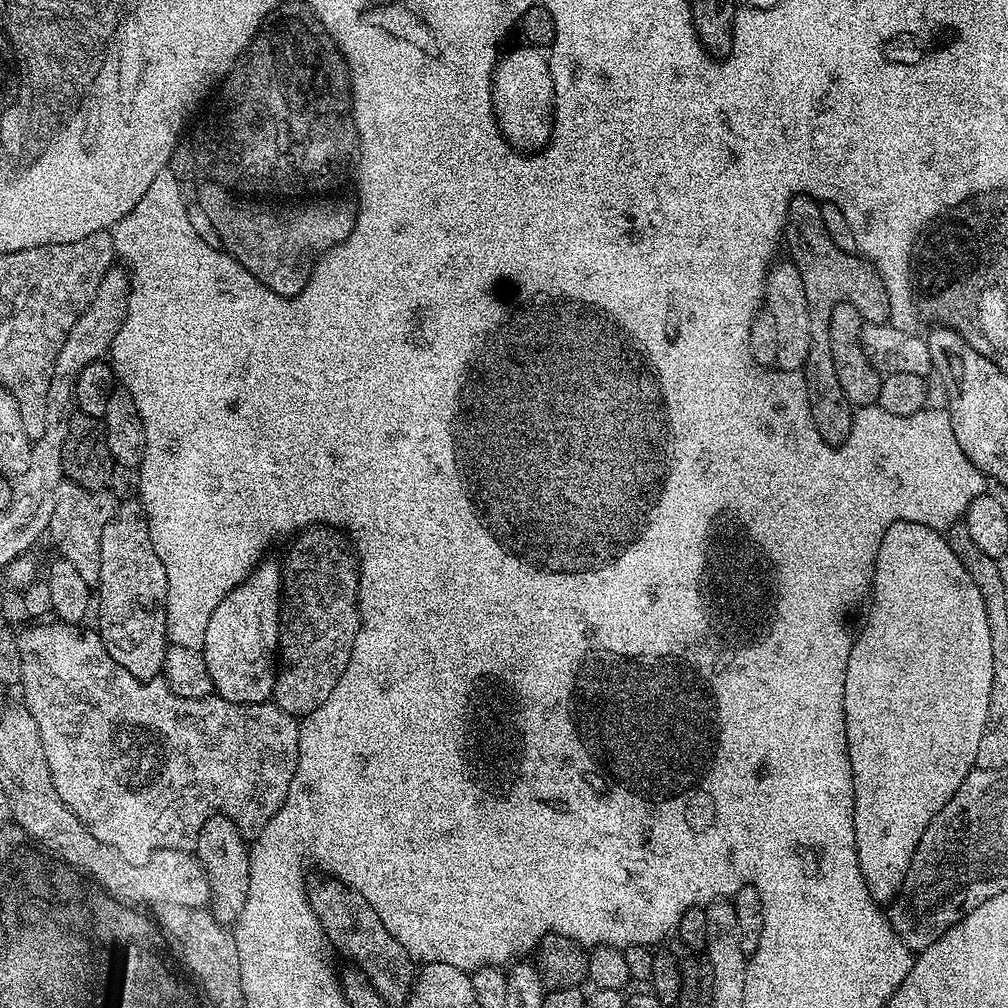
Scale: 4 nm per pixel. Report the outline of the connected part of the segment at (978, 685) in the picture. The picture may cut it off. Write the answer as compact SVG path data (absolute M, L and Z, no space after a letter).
M899 520L891 524L884 532L882 538L882 546L878 546L878 558L872 569L872 583L870 585L870 601L872 605L868 608L868 617L864 620L864 629L859 633L855 633L852 649L850 650L850 658L846 662L846 694L844 695L844 713L846 714L846 738L848 739L848 753L850 754L850 766L852 767L852 781L854 782L854 838L856 839L856 849L858 850L858 866L862 870L862 878L866 882L868 892L877 905L888 906L896 899L896 895L902 890L906 874L910 870L910 862L914 858L914 850L918 846L918 842L922 838L922 834L926 834L926 826L930 826L930 822L940 813L942 806L946 806L946 802L950 802L950 798L954 798L954 794L958 790L958 786L962 786L962 782L967 778L969 772L973 771L976 763L976 755L978 754L978 741L982 738L982 730L986 730L986 710L990 706L990 686L994 682L994 650L990 646L990 622L986 614L986 606L982 600L982 594L978 594L978 586L974 586L974 578L970 578L970 574L966 574L966 566L962 566L962 562L958 562L958 554L954 554L954 550L950 550L947 539L937 529L920 523L919 520Z

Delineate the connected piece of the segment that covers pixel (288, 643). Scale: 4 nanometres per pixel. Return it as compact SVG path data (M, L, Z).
M313 526L301 531L291 541L293 544L288 548L288 557L282 560L280 646L272 700L286 714L297 718L310 715L318 710L318 706L322 706L322 702L326 702L326 698L330 698L334 686L338 686L338 678L342 678L342 670L346 670L350 662L354 638L361 629L360 569L355 555L343 548L343 538L345 540L339 531L331 527Z

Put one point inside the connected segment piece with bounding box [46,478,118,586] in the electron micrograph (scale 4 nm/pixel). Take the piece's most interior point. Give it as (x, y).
(80, 514)

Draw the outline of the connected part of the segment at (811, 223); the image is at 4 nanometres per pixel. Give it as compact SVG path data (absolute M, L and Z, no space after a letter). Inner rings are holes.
M795 196L788 203L782 240L786 248L788 244L787 255L793 266L798 274L802 274L802 286L806 286L810 354L806 354L802 375L808 391L810 414L814 418L818 434L822 434L827 444L844 444L852 429L854 408L838 390L828 392L828 380L830 384L834 376L828 337L830 314L834 306L847 302L860 309L865 321L882 324L890 318L890 298L886 298L886 286L882 286L882 278L875 268L859 255L843 252L834 242L834 238L826 234L826 222L822 222L820 204L813 197Z

